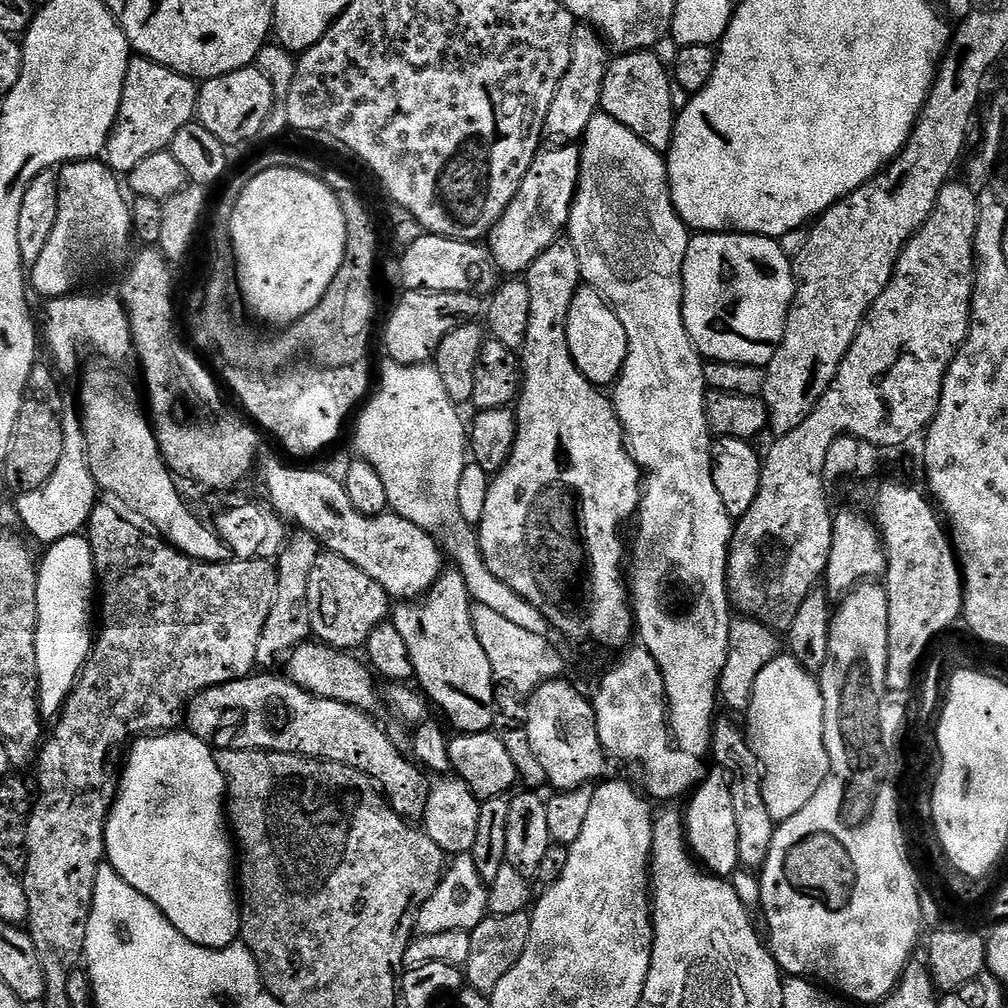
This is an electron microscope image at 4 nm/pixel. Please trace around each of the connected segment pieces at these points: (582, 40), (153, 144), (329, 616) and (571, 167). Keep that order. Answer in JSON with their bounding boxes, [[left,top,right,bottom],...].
[[546,27,606,142],[106,62,198,174],[318,554,389,650],[490,146,580,273]]

